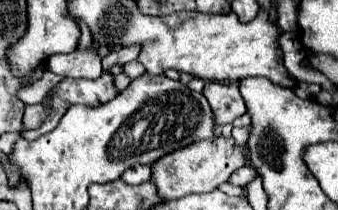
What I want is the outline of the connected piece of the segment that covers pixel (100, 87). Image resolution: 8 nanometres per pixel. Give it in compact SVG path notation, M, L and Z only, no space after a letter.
M103 73L99 79L95 80L65 78L57 87L53 87L49 91L49 101L47 101L51 107L49 117L41 123L41 127L37 127L33 131L23 131L21 137L27 141L33 141L49 131L53 131L55 125L59 123L59 119L69 109L69 105L97 107L101 103L111 101L111 97L115 97L115 95L117 93L113 91L111 73Z

